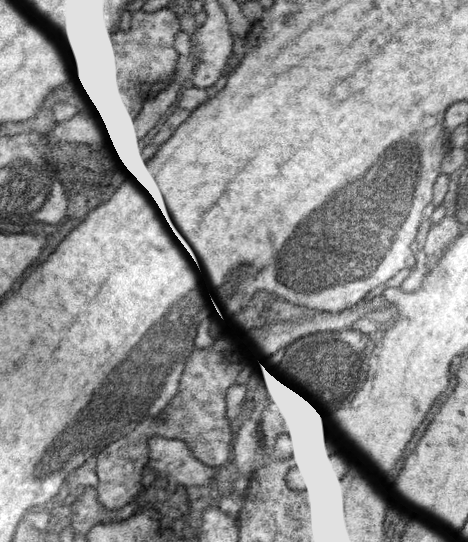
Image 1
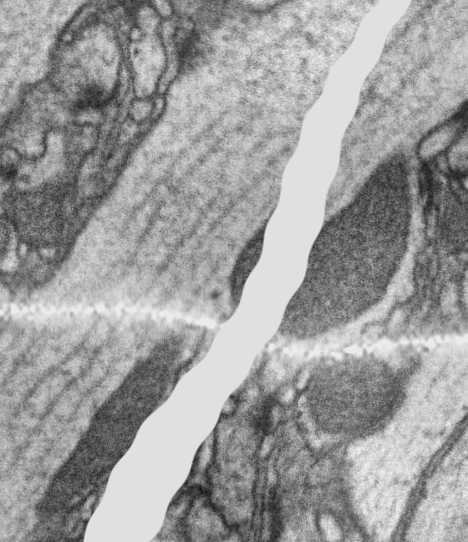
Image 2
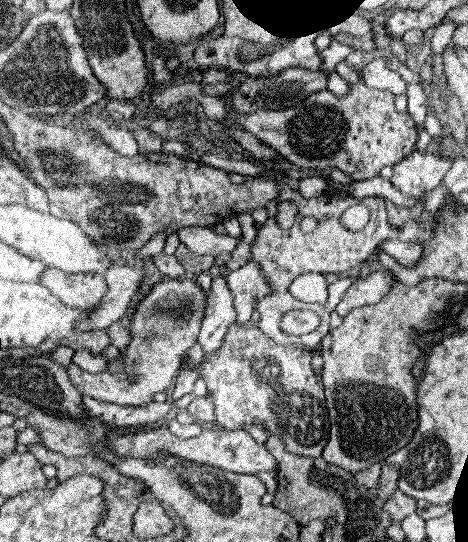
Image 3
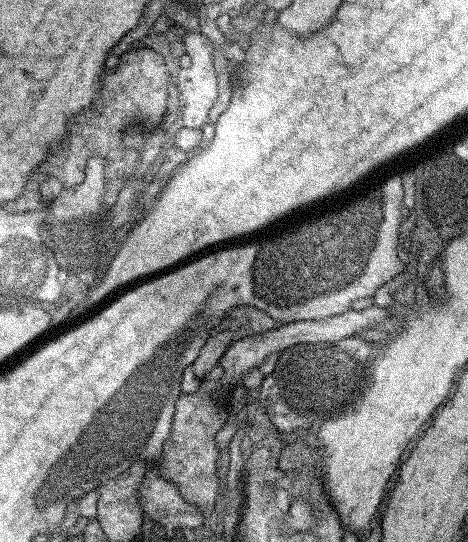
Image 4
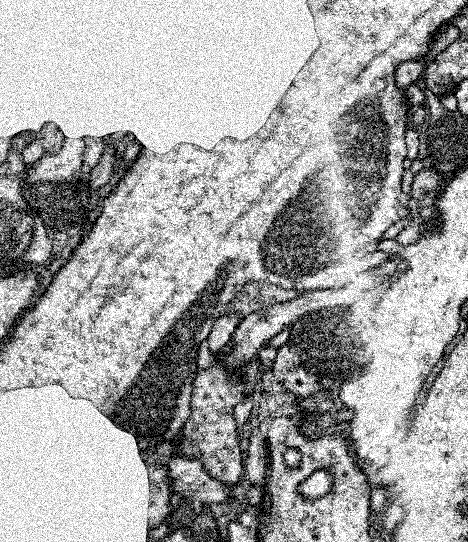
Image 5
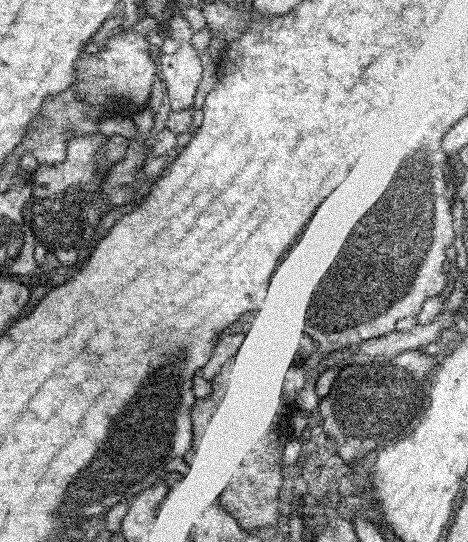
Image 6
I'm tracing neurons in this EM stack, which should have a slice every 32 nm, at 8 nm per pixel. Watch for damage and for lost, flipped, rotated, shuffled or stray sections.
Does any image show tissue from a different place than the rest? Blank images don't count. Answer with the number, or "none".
3

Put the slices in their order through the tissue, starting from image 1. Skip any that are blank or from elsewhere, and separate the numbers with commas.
1, 5, 4, 2, 6

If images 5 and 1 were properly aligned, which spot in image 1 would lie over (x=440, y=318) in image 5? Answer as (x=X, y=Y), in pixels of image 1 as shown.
(x=430, y=372)

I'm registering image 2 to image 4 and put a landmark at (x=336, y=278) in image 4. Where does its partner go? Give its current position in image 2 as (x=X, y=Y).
(x=354, y=305)

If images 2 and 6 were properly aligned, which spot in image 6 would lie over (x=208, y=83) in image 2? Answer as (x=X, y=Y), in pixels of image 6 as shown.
(x=242, y=91)

